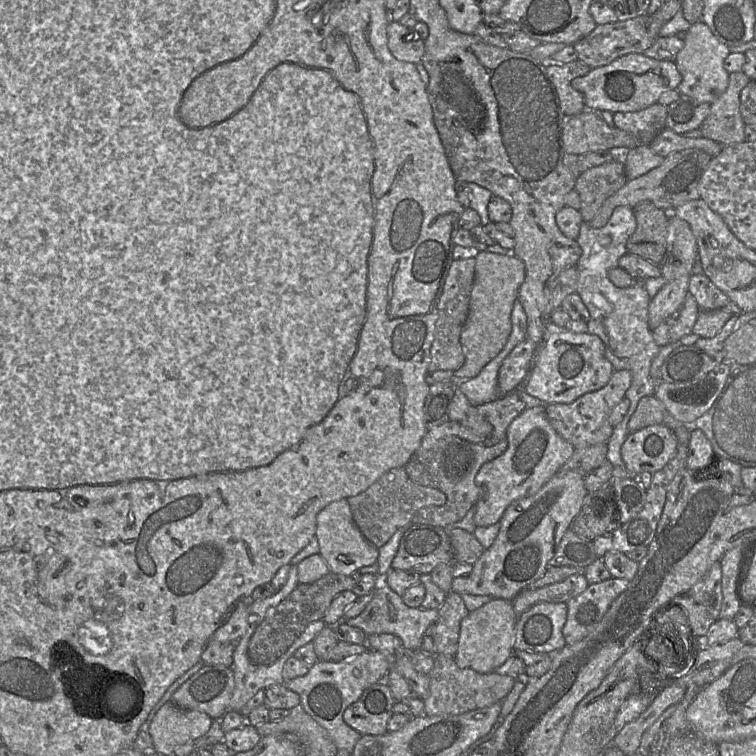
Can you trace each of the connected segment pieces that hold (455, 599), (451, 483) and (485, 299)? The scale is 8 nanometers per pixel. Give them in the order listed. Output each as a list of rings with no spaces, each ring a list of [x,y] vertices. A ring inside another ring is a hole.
[[[449,592],[444,603],[438,609],[438,618],[434,624],[436,654],[455,657],[458,650],[462,621],[470,614],[463,597],[456,592]]]
[[[516,389],[494,401],[477,406],[478,413],[493,426],[490,436],[481,437],[453,421],[447,421],[426,433],[420,447],[413,453],[404,468],[414,483],[443,492],[446,495],[446,503],[442,506],[428,506],[419,509],[412,517],[412,524],[447,528],[466,516],[479,499],[479,489],[475,483],[478,471],[482,465],[505,452],[508,446],[508,427],[526,408]]]
[[[486,250],[475,257],[475,279],[469,312],[460,335],[465,354],[462,367],[454,371],[458,381],[476,377],[503,349],[511,333],[511,311],[518,298],[518,290],[525,279],[525,265],[514,254],[497,254]]]

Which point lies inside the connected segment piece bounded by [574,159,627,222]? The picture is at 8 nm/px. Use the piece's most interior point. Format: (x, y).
(596, 184)

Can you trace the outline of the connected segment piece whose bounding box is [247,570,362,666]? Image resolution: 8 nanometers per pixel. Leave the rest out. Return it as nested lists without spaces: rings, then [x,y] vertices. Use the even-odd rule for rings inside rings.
[[[358,570],[350,575],[330,571],[313,583],[299,583],[284,600],[266,611],[249,641],[247,648],[249,662],[255,666],[270,666],[277,662],[310,623],[324,619],[332,600],[339,593],[352,591],[361,576]]]

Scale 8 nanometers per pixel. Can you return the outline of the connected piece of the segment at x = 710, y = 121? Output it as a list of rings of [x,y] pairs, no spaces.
[[[743,72],[729,75],[725,92],[715,100],[699,129],[701,135],[723,146],[745,140],[745,122],[740,111],[740,94],[751,79]]]

